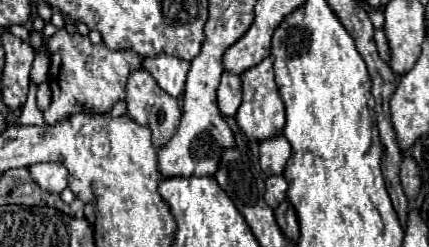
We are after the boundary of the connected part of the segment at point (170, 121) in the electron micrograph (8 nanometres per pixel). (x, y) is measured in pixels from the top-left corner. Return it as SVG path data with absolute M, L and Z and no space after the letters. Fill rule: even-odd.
M145 69L131 73L129 83L127 83L127 99L125 101L127 101L127 115L135 123L141 123L151 129L151 135L153 135L151 141L157 149L163 147L165 143L169 143L169 139L173 137L173 131L177 131L177 123L181 119L181 107L179 107L177 99L173 99L171 95L161 91L157 81Z

